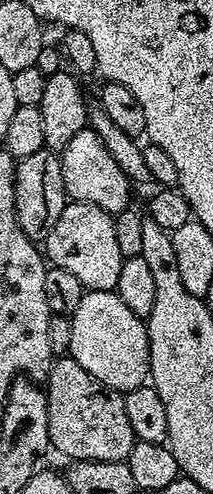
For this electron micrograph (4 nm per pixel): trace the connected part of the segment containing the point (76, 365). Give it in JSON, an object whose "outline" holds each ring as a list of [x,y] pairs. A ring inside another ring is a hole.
{"outline":[[[62,354],[51,363],[44,381],[48,406],[50,448],[63,452],[70,460],[126,460],[135,438],[128,414],[124,410],[124,395],[96,382],[80,362]]]}

